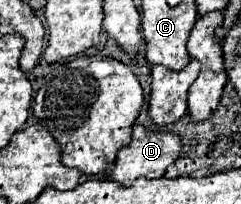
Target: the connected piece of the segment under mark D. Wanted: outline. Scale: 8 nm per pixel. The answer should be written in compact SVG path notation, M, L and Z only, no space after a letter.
M141 123L133 125L133 139L129 147L123 147L117 155L117 161L113 163L113 171L107 173L111 181L123 183L129 187L137 177L147 177L147 179L159 179L165 175L165 169L179 157L181 153L181 139L177 133L171 131L153 131L143 127Z

